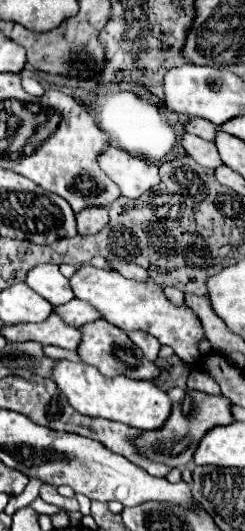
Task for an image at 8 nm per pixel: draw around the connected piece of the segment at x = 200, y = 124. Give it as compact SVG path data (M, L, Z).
M192 119L186 127L184 127L188 133L192 133L192 135L198 135L198 137L202 137L202 139L206 139L206 141L214 141L216 139L216 133L220 131L220 127L214 127L212 123L208 123L206 119Z

